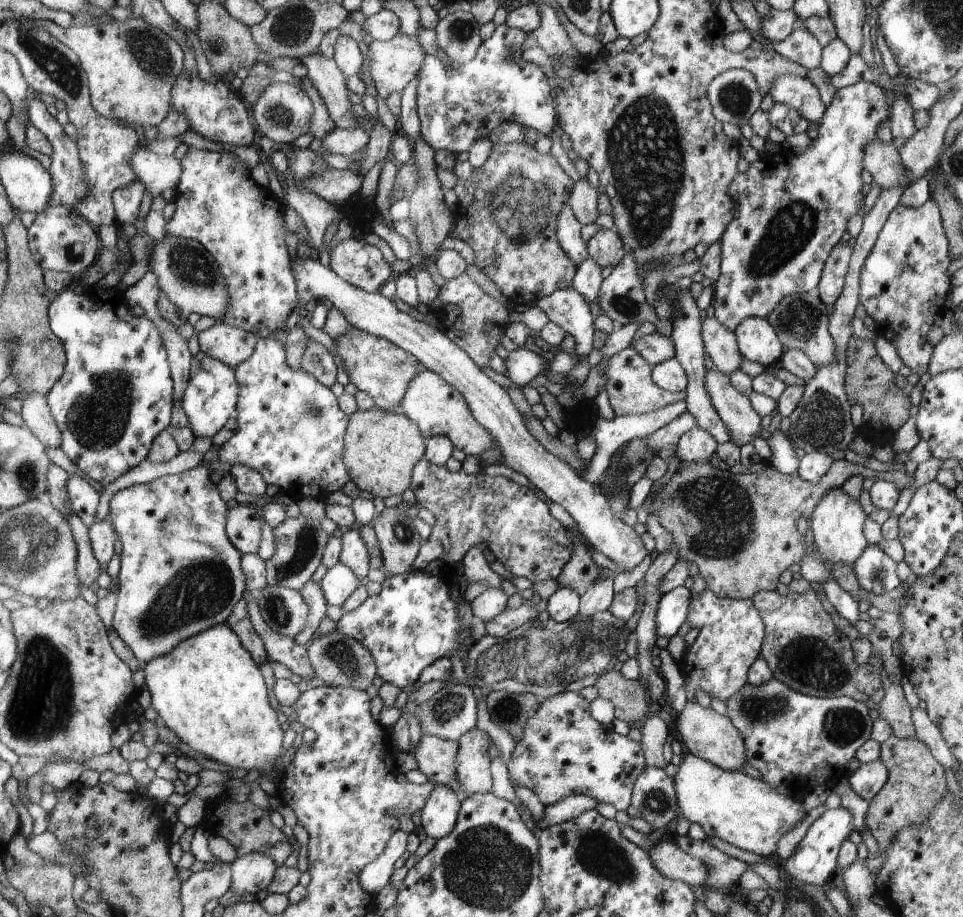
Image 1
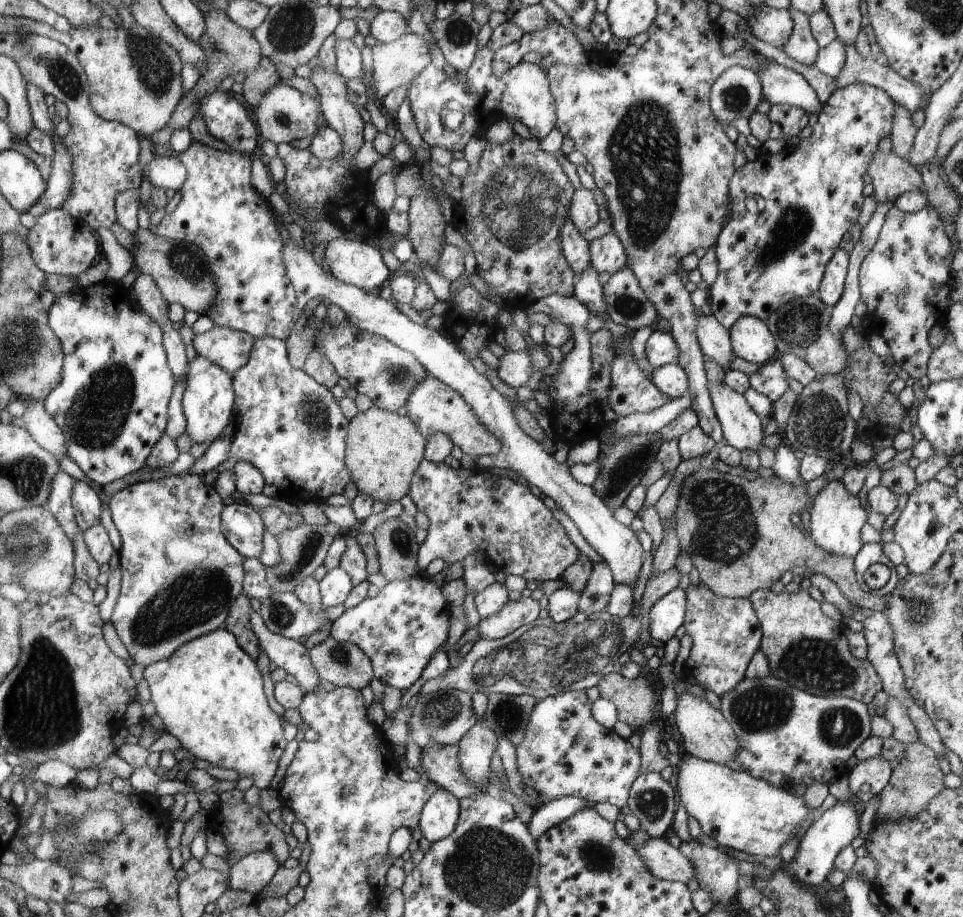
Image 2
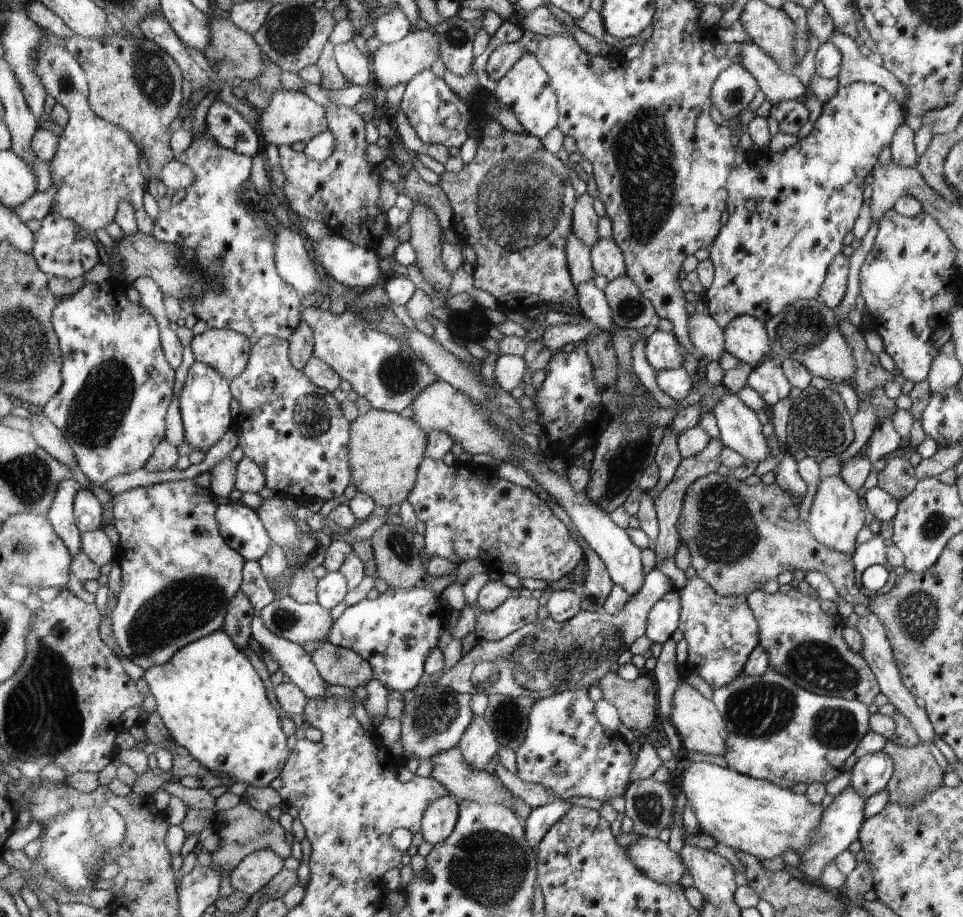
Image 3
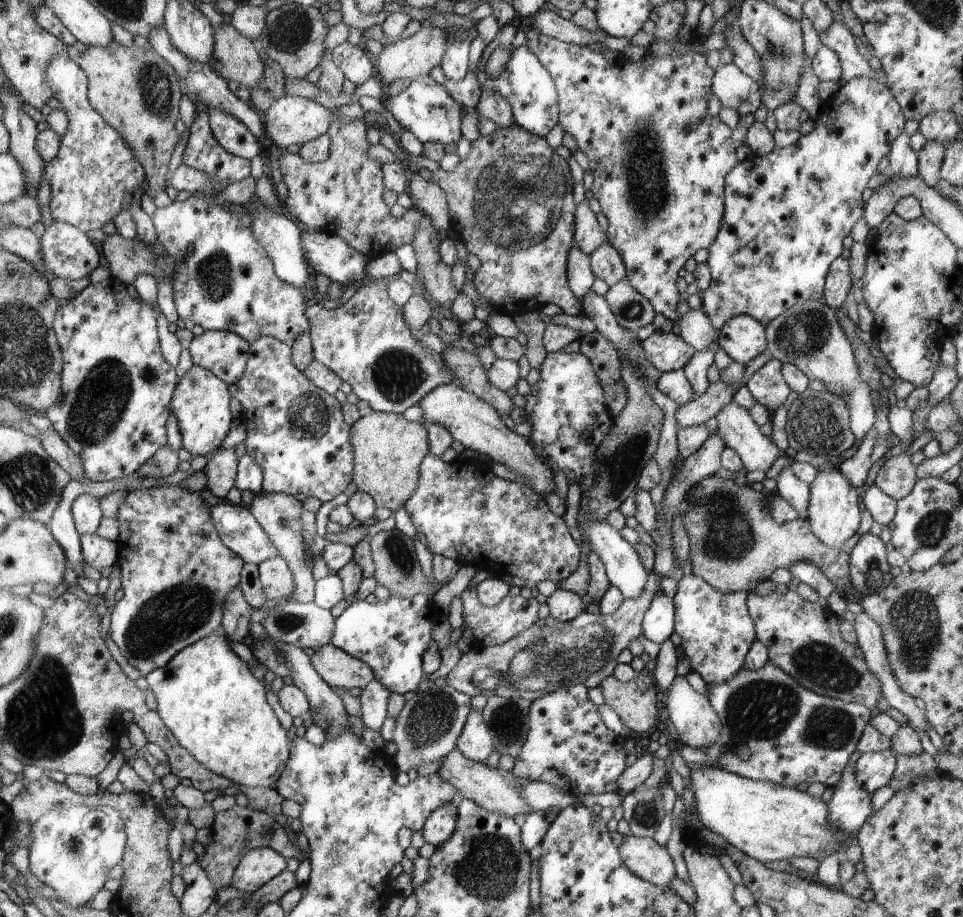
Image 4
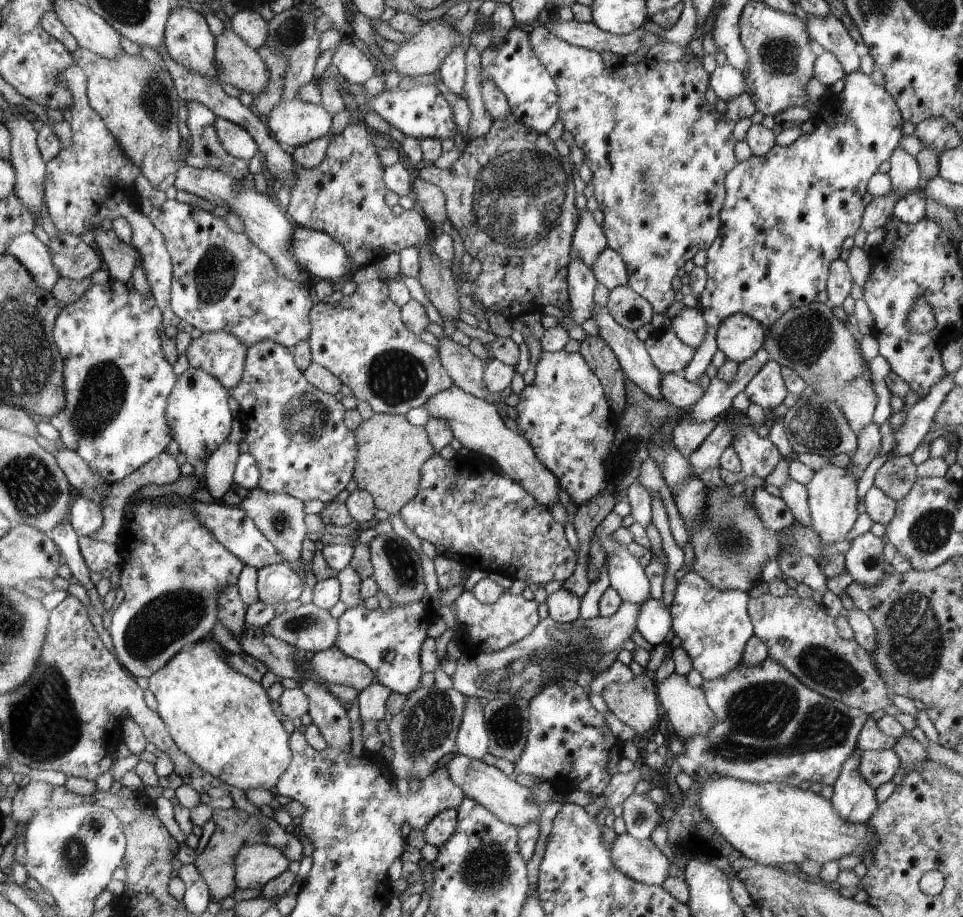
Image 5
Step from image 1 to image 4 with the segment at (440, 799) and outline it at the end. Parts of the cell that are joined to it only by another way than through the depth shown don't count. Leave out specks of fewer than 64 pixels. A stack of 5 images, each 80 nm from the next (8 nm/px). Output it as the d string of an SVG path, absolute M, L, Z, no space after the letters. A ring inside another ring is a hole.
M457 802L446 803L439 806L423 826L422 834L425 842L434 846L443 845L458 827Z

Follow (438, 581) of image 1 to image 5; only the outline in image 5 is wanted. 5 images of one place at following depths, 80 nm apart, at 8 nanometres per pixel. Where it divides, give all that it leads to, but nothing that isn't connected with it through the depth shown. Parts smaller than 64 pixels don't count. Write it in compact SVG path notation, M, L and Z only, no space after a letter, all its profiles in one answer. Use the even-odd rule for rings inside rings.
M416 601L409 605L392 604L387 612L381 608L374 611L366 609L364 604L347 609L340 616L340 636L336 646L349 657L359 659L360 662L367 663L374 671L375 677L379 679L381 685L390 688L392 693L400 693L408 696L414 693L420 686L420 676L422 676L422 646L428 638L428 612L424 608L424 603Z

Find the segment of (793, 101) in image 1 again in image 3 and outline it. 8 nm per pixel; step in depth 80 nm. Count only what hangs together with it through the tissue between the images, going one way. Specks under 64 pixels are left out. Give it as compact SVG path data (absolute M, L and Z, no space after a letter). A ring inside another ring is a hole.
M742 43L740 62L758 82L760 91L772 105L780 102L805 102L806 87L796 72L788 74L780 70L780 66L753 43Z

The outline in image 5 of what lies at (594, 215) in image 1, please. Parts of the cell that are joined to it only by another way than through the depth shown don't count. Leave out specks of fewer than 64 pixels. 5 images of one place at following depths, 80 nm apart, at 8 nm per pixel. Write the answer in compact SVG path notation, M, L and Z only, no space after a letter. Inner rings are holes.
M588 210L580 211L576 234L574 234L571 242L574 258L582 260L583 263L586 263L586 266L592 268L598 255L607 247L604 231L594 221L592 213Z

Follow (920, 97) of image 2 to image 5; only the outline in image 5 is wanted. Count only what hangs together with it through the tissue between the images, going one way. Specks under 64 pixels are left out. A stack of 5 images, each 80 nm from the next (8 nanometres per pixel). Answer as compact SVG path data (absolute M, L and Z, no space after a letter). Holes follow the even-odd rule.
M832 12L822 17L807 16L807 31L812 40L816 40L825 51L837 56L845 74L860 70L860 57L856 51L856 41Z

